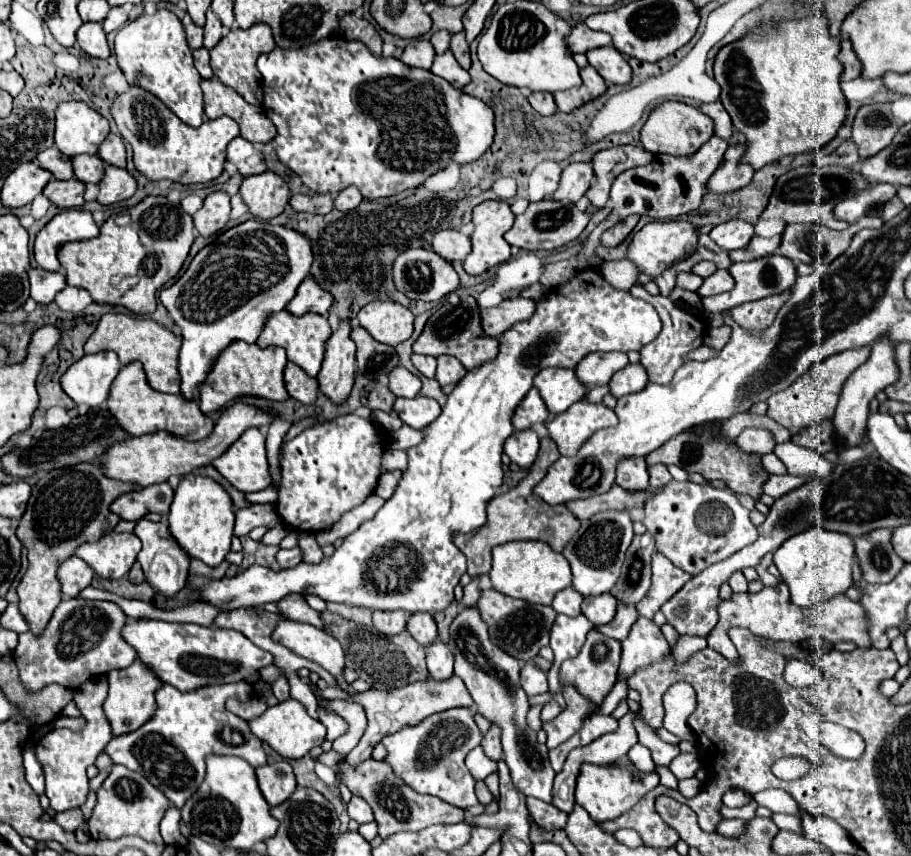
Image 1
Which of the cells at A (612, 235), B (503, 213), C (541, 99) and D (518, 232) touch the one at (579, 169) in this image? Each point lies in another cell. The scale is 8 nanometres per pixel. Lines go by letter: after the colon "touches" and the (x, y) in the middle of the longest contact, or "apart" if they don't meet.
A: apart
B: apart
C: apart
D: touches (563, 200)

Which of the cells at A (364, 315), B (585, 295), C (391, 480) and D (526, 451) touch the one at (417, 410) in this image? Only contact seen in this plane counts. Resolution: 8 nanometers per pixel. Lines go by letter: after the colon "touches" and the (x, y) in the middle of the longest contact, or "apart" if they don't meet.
A: apart
B: touches (435, 419)
C: apart
D: apart

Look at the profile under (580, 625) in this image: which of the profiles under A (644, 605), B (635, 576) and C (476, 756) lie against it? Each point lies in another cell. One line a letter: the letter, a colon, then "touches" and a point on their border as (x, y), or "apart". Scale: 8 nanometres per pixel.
A: apart
B: apart
C: apart

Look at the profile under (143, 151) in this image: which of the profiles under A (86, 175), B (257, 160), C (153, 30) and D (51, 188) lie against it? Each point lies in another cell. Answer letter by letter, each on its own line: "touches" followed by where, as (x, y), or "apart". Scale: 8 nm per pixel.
A: apart
B: touches (227, 145)
C: touches (167, 106)
D: apart

